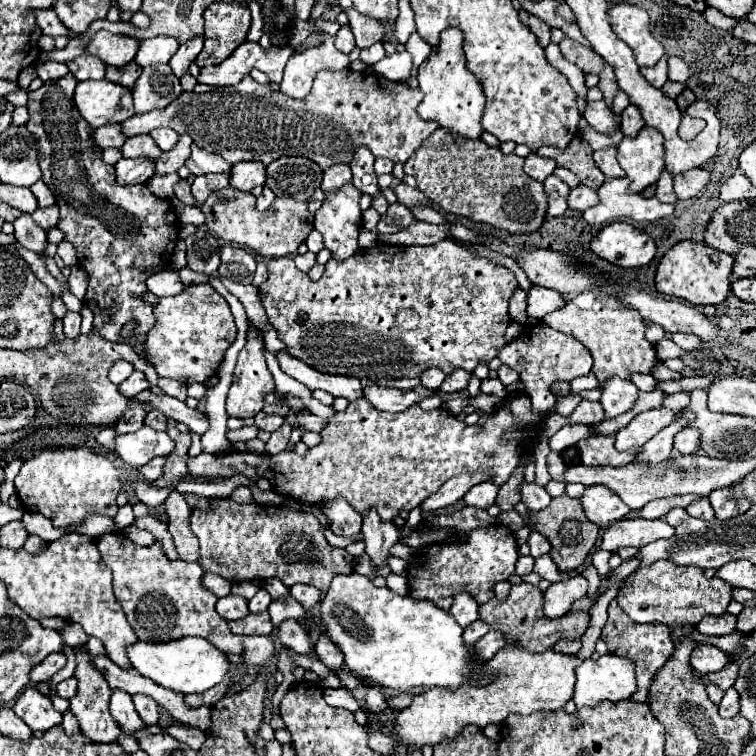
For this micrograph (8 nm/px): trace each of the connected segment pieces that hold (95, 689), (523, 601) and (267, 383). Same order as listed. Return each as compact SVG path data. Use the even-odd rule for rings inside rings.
M84 645L74 647L74 653L76 653L74 677L78 679L78 693L76 693L76 697L70 699L70 709L78 717L80 729L86 737L90 737L92 741L98 741L98 743L112 743L122 733L120 725L116 725L116 721L108 709L112 689L108 687L108 681L104 679L104 675L94 667L94 657L84 649Z
M530 583L512 585L508 599L492 597L492 601L480 607L480 619L488 621L492 629L500 629L502 633L506 633L510 645L524 645L524 649L532 653L552 649L558 639L580 639L590 627L588 613L568 613L560 619L548 619L544 615L544 593L540 591L538 585Z
M250 323L248 333L246 333L246 345L238 353L238 363L234 369L234 381L230 385L228 397L226 397L226 411L230 417L238 419L252 419L256 413L262 411L264 407L264 395L268 395L274 389L274 379L272 373L266 367L266 357L264 357L264 335L262 327Z

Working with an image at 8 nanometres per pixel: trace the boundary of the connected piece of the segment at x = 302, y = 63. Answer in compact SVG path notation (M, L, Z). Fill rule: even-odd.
M323 33L323 39L326 43L320 47L308 47L288 59L284 79L280 83L282 93L294 99L304 99L310 93L318 71L340 71L350 67L350 57L334 47L334 39L330 39L326 33Z

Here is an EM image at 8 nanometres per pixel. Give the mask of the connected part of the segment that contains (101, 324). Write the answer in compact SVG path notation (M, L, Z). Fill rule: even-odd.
M68 73L68 77L60 81L50 81L50 83L44 83L38 91L30 91L28 93L30 119L26 127L36 139L42 181L52 189L52 193L56 195L56 205L60 207L58 229L64 233L66 241L70 241L76 247L78 265L86 271L88 276L88 291L84 295L84 305L94 313L92 331L106 341L132 345L134 351L146 361L144 341L156 317L152 313L152 305L146 303L142 295L148 293L146 289L148 275L152 275L152 271L158 271L162 265L170 263L170 255L178 241L178 229L180 229L178 217L172 211L170 199L156 197L146 185L122 187L116 183L114 165L108 165L102 161L102 149L96 147L92 137L94 129L86 125L86 121L82 119L82 115L74 105L76 83L78 83L76 77ZM130 321L136 323L136 329L128 339L122 339L122 327Z

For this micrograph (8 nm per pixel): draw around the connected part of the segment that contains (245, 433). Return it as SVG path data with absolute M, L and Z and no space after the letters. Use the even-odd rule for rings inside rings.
M246 425L242 429L234 429L234 431L226 431L226 439L228 443L236 443L236 441L250 441L250 439L256 439L256 433L258 433L258 427L256 425Z

